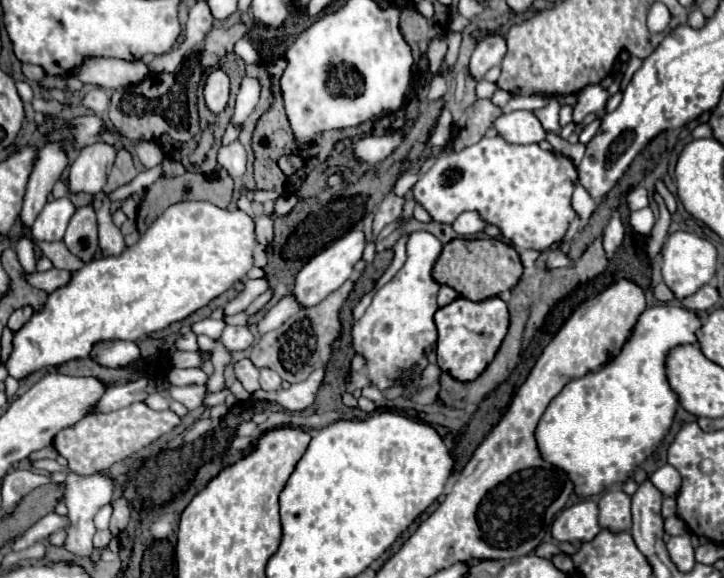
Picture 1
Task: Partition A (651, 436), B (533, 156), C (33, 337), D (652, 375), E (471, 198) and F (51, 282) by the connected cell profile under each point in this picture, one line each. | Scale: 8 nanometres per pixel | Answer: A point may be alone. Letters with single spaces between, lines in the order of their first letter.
A D
B E
C
F

